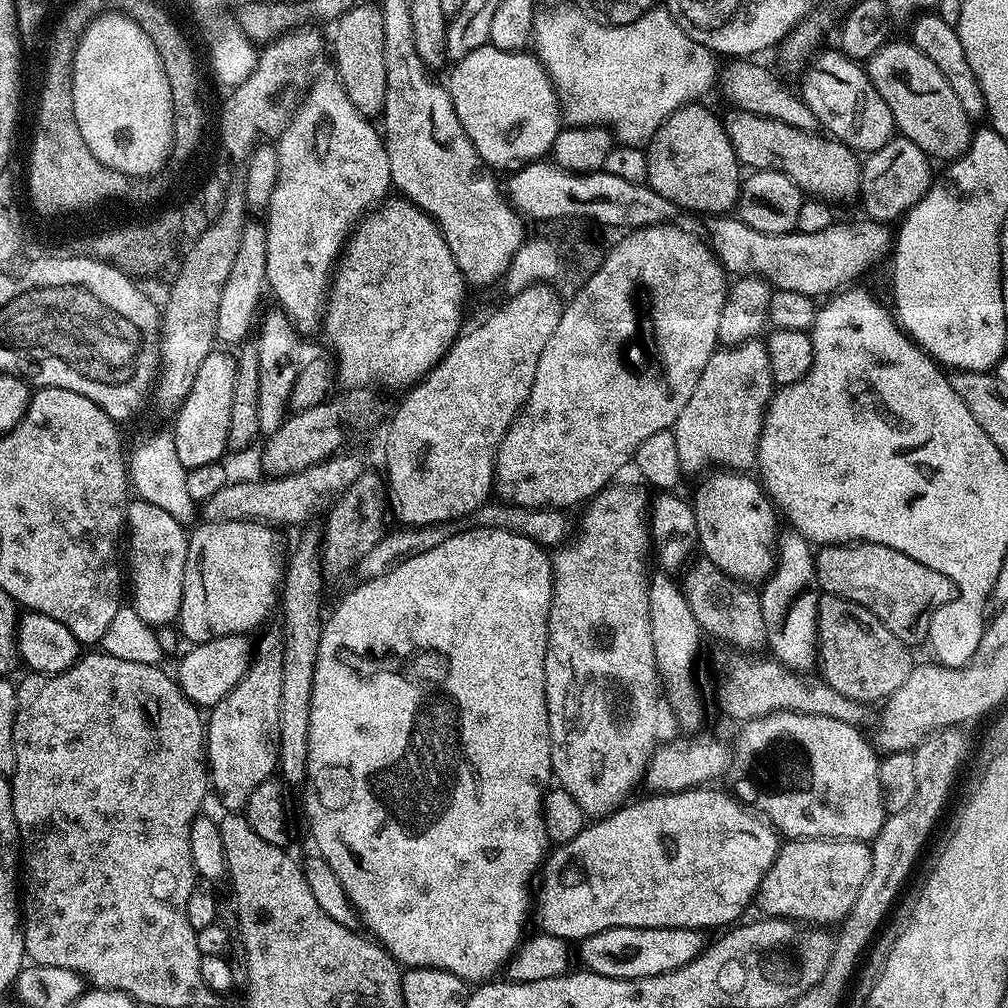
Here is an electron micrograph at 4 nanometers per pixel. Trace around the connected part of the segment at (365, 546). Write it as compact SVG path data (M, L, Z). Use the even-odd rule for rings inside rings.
M370 470L363 471L361 477L332 504L327 513L328 521L324 524L324 549L319 549L318 552L325 577L344 576L351 568L353 571L386 534L386 484L379 475L377 476Z

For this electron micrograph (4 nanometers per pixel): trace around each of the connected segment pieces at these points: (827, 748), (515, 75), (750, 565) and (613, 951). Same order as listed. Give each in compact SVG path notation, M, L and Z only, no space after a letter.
M772 712L769 716L747 721L743 728L740 756L744 765L740 772L745 782L752 784L751 803L755 811L765 817L781 837L865 842L876 839L886 819L880 785L881 757L876 756L877 749L868 745L857 725L838 722L834 718L797 715L796 712Z
M489 42L478 50L470 50L466 58L455 61L451 67L452 73L449 74L448 80L446 79L446 87L454 102L458 122L462 122L462 130L466 130L470 142L474 142L474 150L478 150L485 165L497 164L500 168L506 167L507 164L519 165L553 151L556 135L562 127L560 97L548 71L531 51L507 52L498 50Z
M716 470L713 472L716 472L713 476L705 475L703 477L705 480L696 488L696 497L691 497L690 500L696 519L696 539L699 551L702 553L703 559L714 562L728 576L742 580L749 586L759 585L767 580L774 567L774 553L778 535L778 527L776 528L777 509L759 479L751 480L748 477L751 475L740 470Z
M611 928L579 941L580 960L587 971L606 978L633 980L666 974L689 964L706 947L705 933L694 928Z

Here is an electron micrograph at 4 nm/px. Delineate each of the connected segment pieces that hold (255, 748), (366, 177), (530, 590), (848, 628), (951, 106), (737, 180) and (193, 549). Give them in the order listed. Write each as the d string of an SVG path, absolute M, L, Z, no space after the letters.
M279 631L268 632L260 641L255 641L252 663L248 665L246 674L222 698L222 702L210 709L206 720L207 766L210 773L210 784L220 795L220 800L228 810L243 810L248 805L250 794L264 780L269 779L277 771L280 758L280 703L282 702L282 654L284 637Z
M335 79L324 80L305 97L304 104L274 148L278 158L278 182L266 213L268 232L266 228L262 236L266 246L265 278L267 287L280 303L279 311L304 338L319 328L321 331L325 323L333 272L354 229L392 188L390 158L377 125L375 128L372 124L375 123L350 102L340 83Z
M469 526L469 528L468 528L468 529L466 529L466 530L465 530L465 532L455 532L455 531L453 531L453 532L452 532L452 533L451 533L451 534L449 534L449 536L448 536L448 537L447 537L447 538L445 538L445 540L443 540L443 541L442 541L442 542L438 542L438 546L434 546L434 547L433 547L433 548L431 548L431 549L430 549L430 550L426 550L426 551L425 551L425 552L417 552L417 553L415 553L415 554L413 554L413 555L411 555L411 556L405 556L405 557L404 557L404 559L403 559L403 560L401 560L401 561L399 561L399 563L397 563L397 564L396 564L396 565L395 565L395 566L394 566L394 567L393 567L393 568L392 568L392 569L390 569L390 570L389 570L389 571L388 571L388 572L387 572L387 573L386 573L386 574L382 574L382 575L381 575L381 576L379 576L379 577L378 577L378 578L374 578L374 579L373 579L373 580L364 580L364 581L363 581L363 582L360 582L360 585L358 585L358 586L357 586L357 588L356 588L356 589L354 589L354 590L353 590L353 592L348 592L348 593L346 593L346 594L345 594L345 596L344 596L344 597L342 597L342 598L341 598L341 600L340 600L340 605L338 605L338 606L337 606L337 608L336 608L336 609L334 609L334 610L333 610L333 612L332 612L332 617L330 617L330 618L329 618L329 617L327 617L327 619L325 619L325 620L324 620L324 629L323 629L323 630L322 630L322 642L321 642L321 643L320 643L320 645L319 645L319 646L318 646L318 662L317 662L317 663L316 663L316 665L315 665L315 666L314 666L314 690L313 690L313 691L312 691L312 698L311 698L311 706L310 706L310 742L309 742L309 743L308 743L308 774L307 774L307 777L306 777L306 784L307 784L307 787L309 787L309 786L310 786L310 787L312 787L312 797L310 797L310 798L309 798L309 800L308 800L308 822L309 822L309 824L310 824L310 825L311 825L311 826L312 826L312 840L313 840L313 842L314 842L314 843L316 843L316 848L317 848L317 850L318 850L318 851L320 851L320 852L317 852L317 853L318 853L318 856L319 856L319 859L322 859L322 860L325 860L325 862L326 862L326 863L328 863L328 865L329 865L329 866L330 866L330 870L334 870L334 874L338 874L338 880L339 880L339 881L340 881L340 882L342 882L342 886L343 886L343 887L344 887L344 889L345 889L345 890L346 890L346 892L347 892L347 894L348 894L348 896L349 896L349 898L350 898L350 899L352 899L352 904L353 904L353 905L355 905L355 907L356 907L356 910L357 910L357 913L358 913L358 914L359 914L359 917L360 917L360 918L361 918L361 919L362 919L362 922L363 922L363 924L364 924L364 922L365 922L365 924L366 924L366 925L367 925L367 926L368 926L368 927L369 927L369 928L370 928L370 929L371 929L371 930L372 930L372 931L373 931L373 932L374 932L374 933L372 933L372 934L373 934L373 935L374 935L374 936L375 936L375 937L376 937L376 938L377 938L377 939L378 939L378 940L379 940L379 943L380 943L380 944L381 944L381 945L382 945L382 947L383 947L383 948L385 948L385 949L386 949L386 951L388 951L388 952L390 952L390 953L391 953L391 954L392 954L392 957L393 957L393 958L395 958L395 959L396 959L396 960L397 960L397 962L399 962L399 963L400 963L400 964L401 964L401 965L404 965L404 966L407 966L407 967L408 967L408 968L441 968L441 969L442 969L442 970L446 970L446 971L447 971L447 972L449 972L449 973L450 973L450 974L454 974L454 975L455 975L455 976L457 976L457 977L458 977L458 978L462 978L462 979L463 979L463 980L464 980L464 981L466 981L466 982L473 982L473 981L472 981L472 980L476 980L476 981L475 981L475 982L488 982L488 981L491 981L491 980L492 980L492 979L493 979L493 977L495 977L495 976L492 976L492 975L494 975L494 974L495 974L495 972L496 972L496 971L498 971L498 973L499 973L499 972L500 972L500 971L501 971L501 969L503 969L503 968L504 968L504 967L505 967L505 965L507 965L507 963L508 963L508 961L509 961L509 960L510 960L510 959L511 959L511 957L512 957L512 956L513 956L513 955L515 955L515 953L516 953L516 949L517 949L517 948L518 948L518 947L520 947L520 945L521 945L521 943L522 943L522 937L523 937L523 936L524 936L524 935L525 935L525 932L524 932L524 923L526 923L526 922L527 922L527 920L530 920L530 888L529 888L529 892L528 892L528 883L530 883L530 882L531 882L531 880L532 880L532 883L533 883L533 880L534 880L534 877L535 877L535 876L536 876L536 875L537 875L537 873L539 873L539 872L540 872L540 871L541 871L541 868L542 868L542 865L543 865L543 863L544 863L544 861L545 861L545 859L546 859L546 853L547 853L547 852L548 852L548 851L549 851L549 848L550 848L550 841L549 841L549 839L548 839L548 831L547 831L547 830L545 830L545 828L544 828L544 798L545 798L545 795L546 795L546 789L547 789L547 788L548 788L548 787L549 787L549 784L550 784L550 781L551 781L551 780L552 780L552 779L553 779L553 774L552 774L552 739L551 739L551 738L550 738L550 722L549 722L549 721L548 721L548 707L547 707L547 706L546 706L546 650L547 650L547 649L548 649L548 619L549 619L549 618L550 618L550 608L551 608L551 606L552 606L552 584L553 584L553 581L554 581L554 575L553 575L553 565L554 565L554 560L553 560L553 557L552 557L552 556L551 556L551 555L549 555L549 553L548 553L548 552L547 552L547 551L545 551L545 549L544 549L544 548L543 548L543 547L541 547L541 545L538 545L538 544L535 544L535 543L534 543L534 541L532 541L532 540L531 540L531 539L530 539L530 538L526 538L526 537L525 537L525 536L523 536L523 535L522 535L522 534L514 534L514 533L513 533L513 532L511 532L511 531L510 531L510 530L502 530L502 529L501 529L501 528L478 528L478 527L475 527L475 526Z
M821 595L816 615L818 637L818 672L838 694L871 705L871 700L887 701L912 672L914 659L909 645L904 644L869 608L858 606L846 598Z
M907 39L895 40L868 57L866 71L870 82L882 94L882 102L890 106L899 135L914 142L933 161L954 161L973 144L973 121L962 110L954 90L950 90L950 82L942 78L942 70Z
M693 102L679 108L656 131L650 144L646 184L689 213L719 216L739 205L742 165L721 117L702 105Z
M252 520L234 522L201 523L201 528L193 527L188 537L188 553L186 554L186 574L182 586L182 606L178 617L179 635L192 644L206 644L215 636L243 636L252 634L252 631L267 618L272 612L272 607L277 607L278 593L282 588L282 560L280 564L280 544L272 540L273 529L269 525L256 523Z

